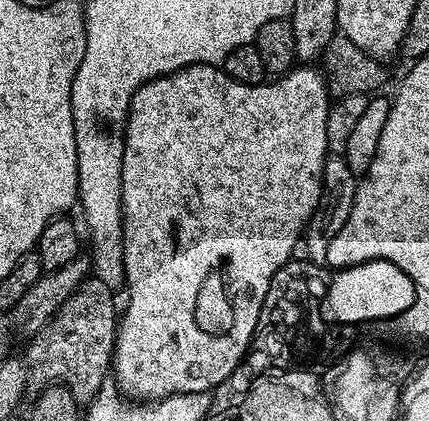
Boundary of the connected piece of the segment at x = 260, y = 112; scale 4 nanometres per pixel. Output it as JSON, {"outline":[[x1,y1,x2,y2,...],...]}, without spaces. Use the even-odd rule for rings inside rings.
{"outline":[[303,64,298,68,292,68,286,74,276,77,274,80,264,80,257,86,249,84,241,84,237,80,233,80,219,66,186,66,183,70,174,70,171,74,166,74,160,78,155,78,151,82,146,82,140,86,139,90,131,98,131,106,127,110,127,120,121,130,121,149,123,152,123,163,121,164,121,200,123,201,123,260,125,266,125,291,127,290,127,307,122,307,121,317,117,322,115,331,115,352,113,355,113,382,117,387,118,393,126,396,131,400,158,400,160,398,168,398,173,395,192,394,193,392,201,392,206,394,222,384,240,362,252,349,252,339,255,337,258,328,258,317,261,316,262,302,265,300,266,292,269,291,269,284,273,280,273,276,287,262,291,261,291,249,297,240,304,237,307,224,315,217,320,209,321,203,325,198,323,188,323,169,329,157,327,149,327,137,325,136,325,120,331,111,332,99,329,97,327,88,327,80,323,77,318,69,312,68,310,65]]}

